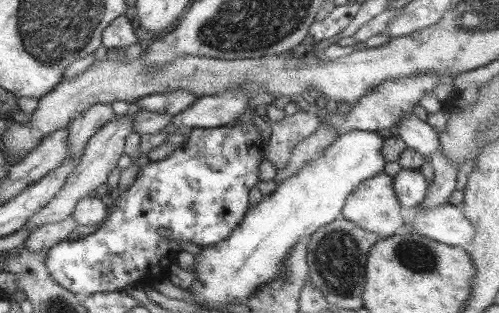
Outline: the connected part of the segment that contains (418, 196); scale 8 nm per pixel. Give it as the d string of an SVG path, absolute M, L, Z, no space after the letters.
M402 169L392 180L394 196L402 208L420 206L427 193L428 183L419 170Z

